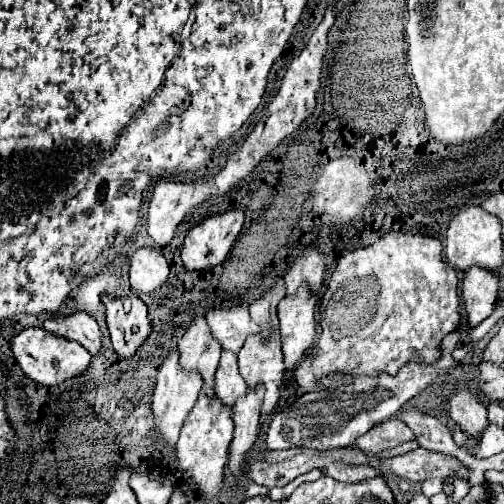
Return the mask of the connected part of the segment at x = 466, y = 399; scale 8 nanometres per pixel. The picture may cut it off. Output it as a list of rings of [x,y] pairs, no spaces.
[[[457,388],[449,400],[449,416],[469,438],[477,438],[487,426],[487,410],[479,396],[467,388]]]

